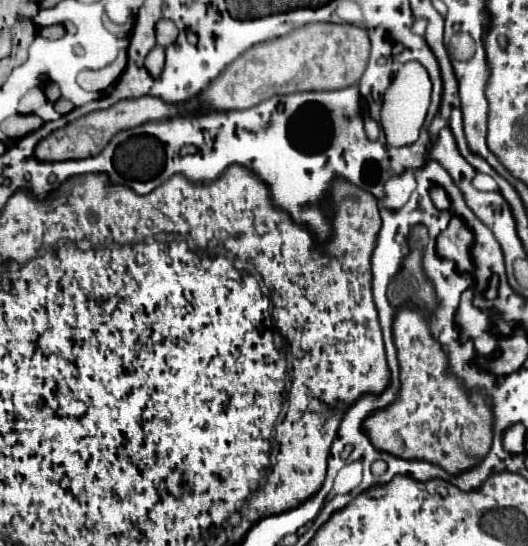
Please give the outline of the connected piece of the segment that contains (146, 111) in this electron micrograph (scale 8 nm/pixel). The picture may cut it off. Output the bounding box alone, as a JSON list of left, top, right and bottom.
[34,97,180,161]

